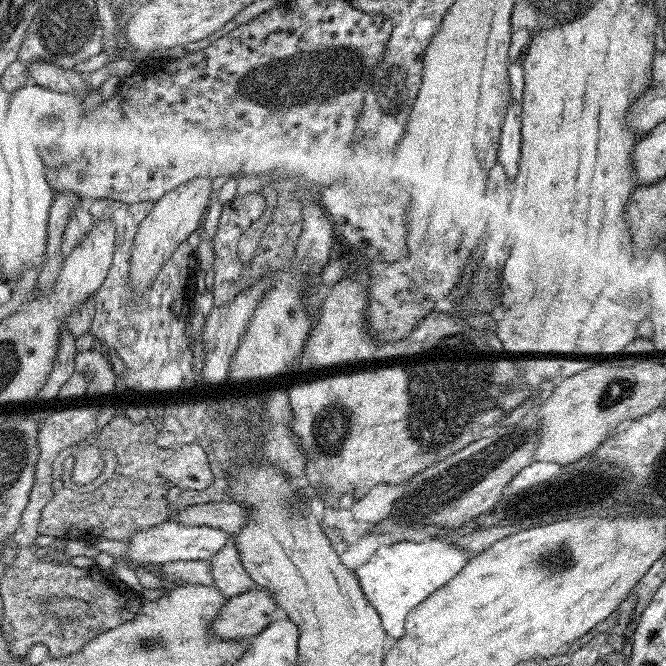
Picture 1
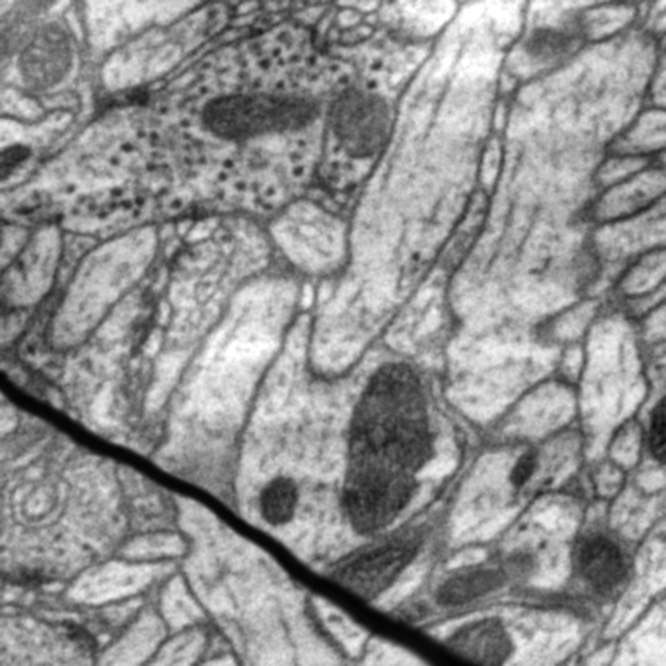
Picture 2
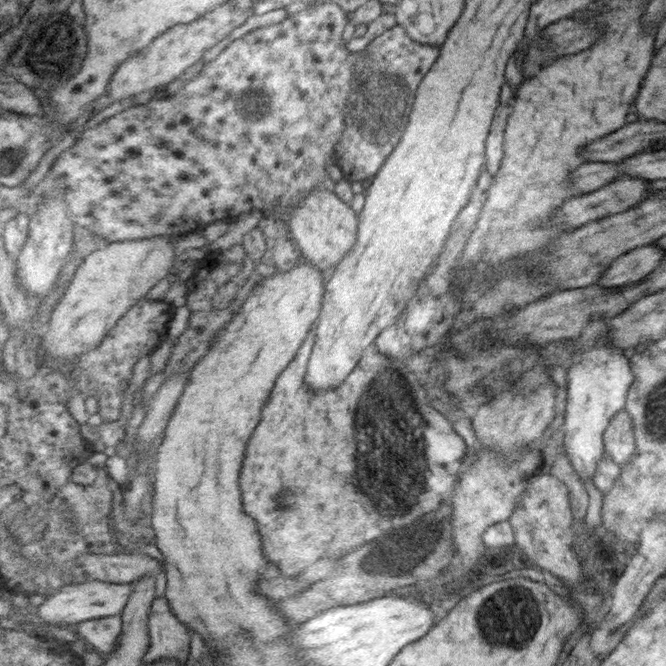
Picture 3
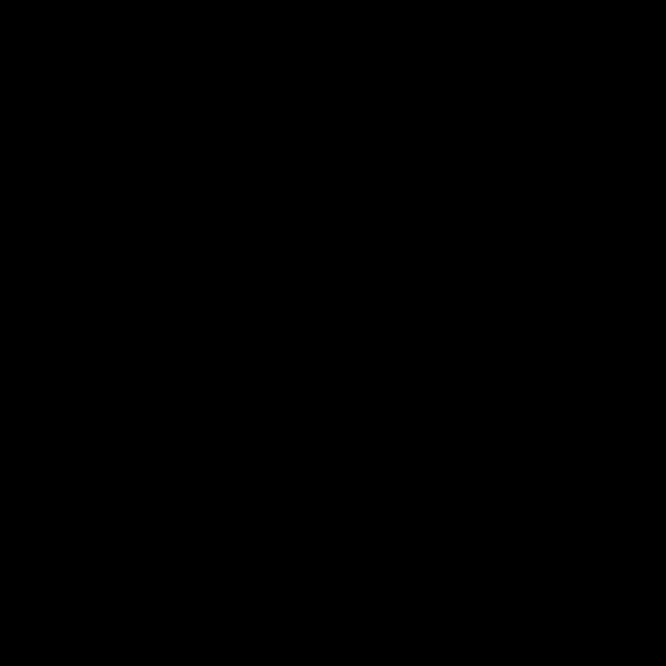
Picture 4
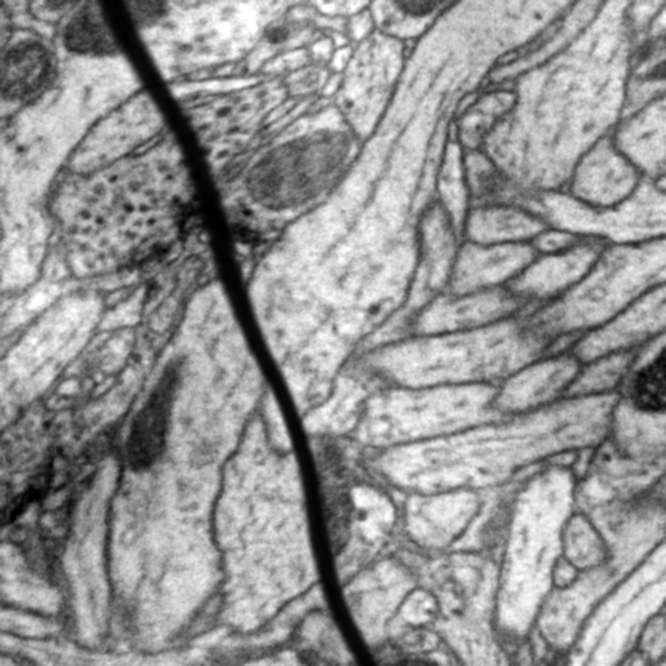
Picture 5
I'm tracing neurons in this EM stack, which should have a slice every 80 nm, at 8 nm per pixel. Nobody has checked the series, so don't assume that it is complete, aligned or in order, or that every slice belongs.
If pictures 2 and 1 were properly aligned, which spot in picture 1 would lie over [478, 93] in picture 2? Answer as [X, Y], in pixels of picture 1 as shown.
[496, 39]

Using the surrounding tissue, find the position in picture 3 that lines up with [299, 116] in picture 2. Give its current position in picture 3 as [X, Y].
[326, 105]

